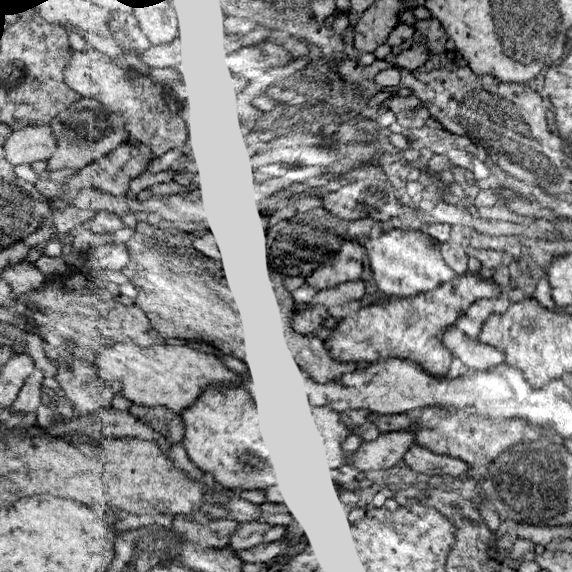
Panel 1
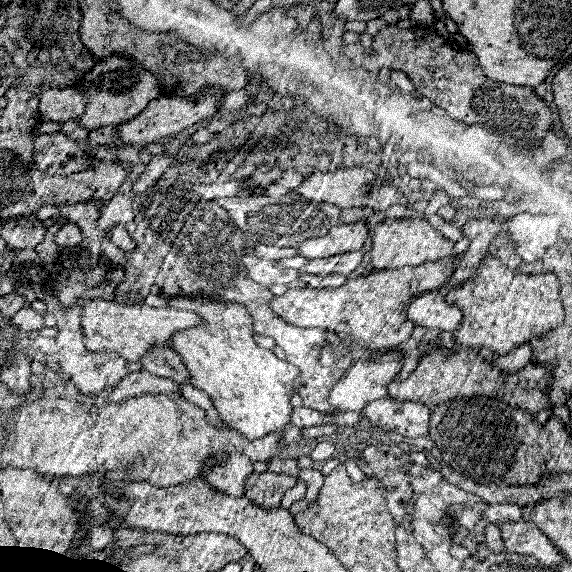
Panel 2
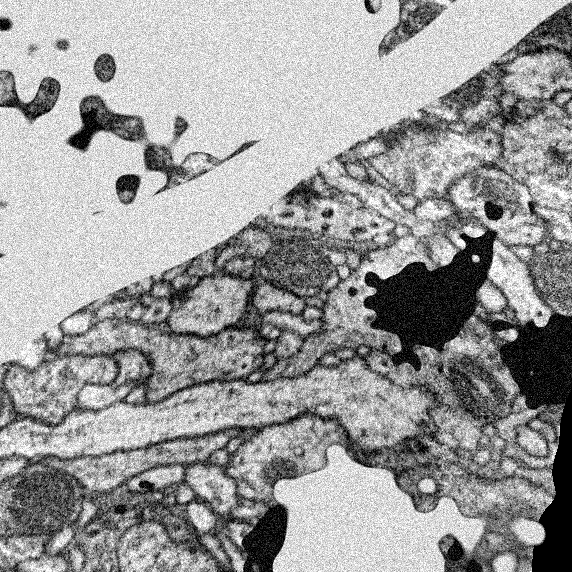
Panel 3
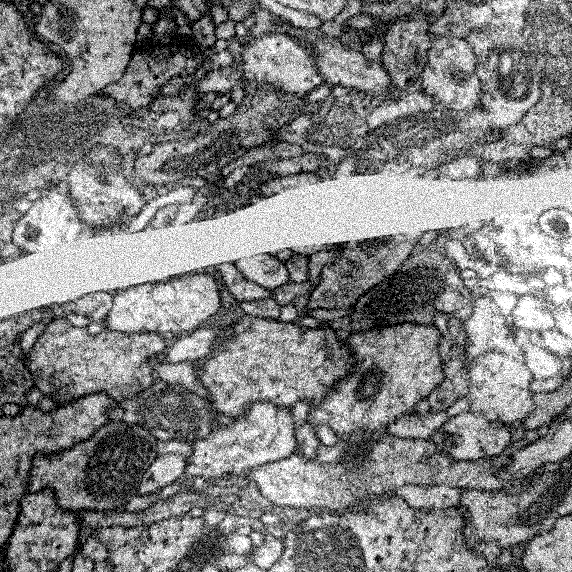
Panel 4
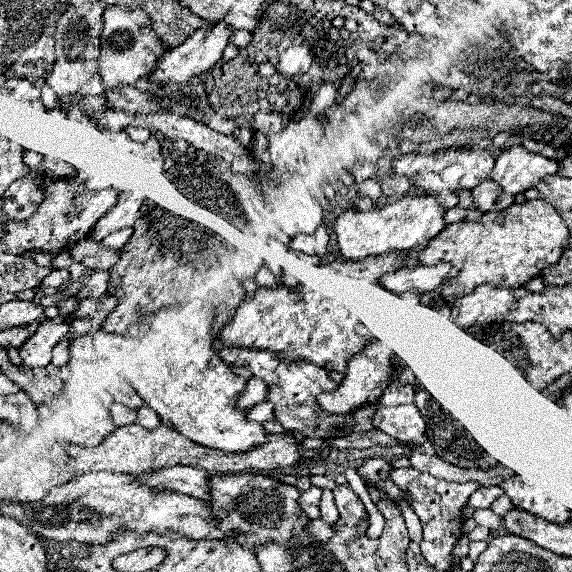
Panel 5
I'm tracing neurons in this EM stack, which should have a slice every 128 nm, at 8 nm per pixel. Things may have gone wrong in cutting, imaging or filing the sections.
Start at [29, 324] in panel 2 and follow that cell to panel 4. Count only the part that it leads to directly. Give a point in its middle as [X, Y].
[545, 365]

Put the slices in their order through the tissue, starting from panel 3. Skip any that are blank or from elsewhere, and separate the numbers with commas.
3, 1, 2, 5, 4

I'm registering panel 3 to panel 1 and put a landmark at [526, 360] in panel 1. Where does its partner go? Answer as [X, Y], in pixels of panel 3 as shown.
[64, 404]

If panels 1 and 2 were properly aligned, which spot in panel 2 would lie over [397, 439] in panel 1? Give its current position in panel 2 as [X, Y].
[352, 397]

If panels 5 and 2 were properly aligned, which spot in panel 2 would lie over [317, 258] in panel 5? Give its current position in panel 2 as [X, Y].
[355, 269]

